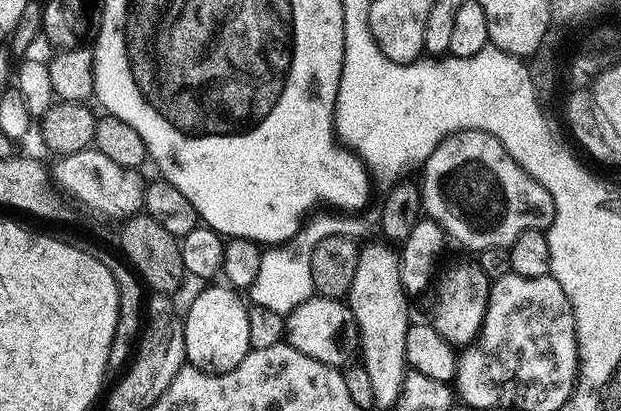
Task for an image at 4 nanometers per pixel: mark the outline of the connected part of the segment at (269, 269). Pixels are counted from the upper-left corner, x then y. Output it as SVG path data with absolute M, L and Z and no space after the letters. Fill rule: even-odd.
M319 215L316 219L308 218L296 233L286 243L276 243L268 246L261 257L261 269L257 272L257 277L250 285L250 302L257 306L264 306L273 309L284 317L297 305L301 305L306 299L312 298L315 291L312 274L310 272L310 257L313 249L322 238L329 237L331 234L351 235L354 232L354 218L338 219L335 215Z

